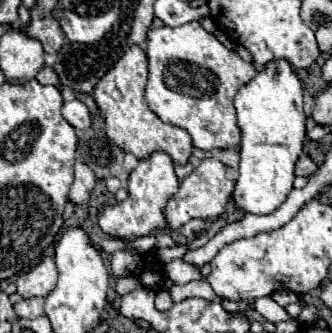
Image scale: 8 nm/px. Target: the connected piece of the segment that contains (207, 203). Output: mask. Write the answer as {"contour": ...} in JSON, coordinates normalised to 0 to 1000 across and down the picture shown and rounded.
{"contour":[[[605,477],[605,489],[581,508],[581,520],[563,538],[551,538],[533,586],[515,592],[503,622],[497,622],[509,682],[521,682],[521,688],[545,682],[551,670],[563,670],[575,658],[593,658],[593,652],[648,664],[654,652],[672,646],[702,562],[708,562],[708,550],[684,532],[684,495],[672,483],[660,483],[660,477]]]}

